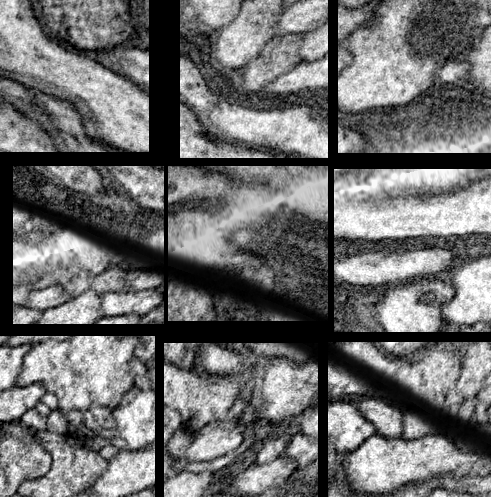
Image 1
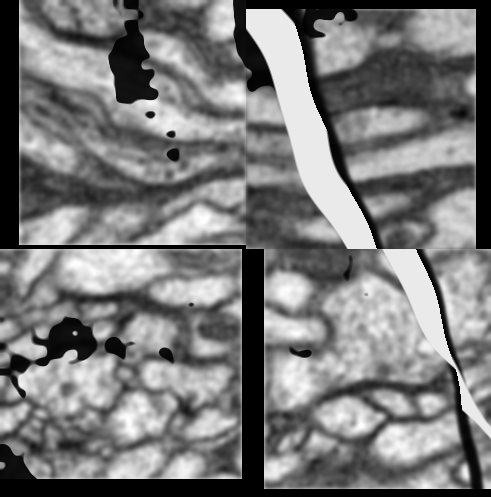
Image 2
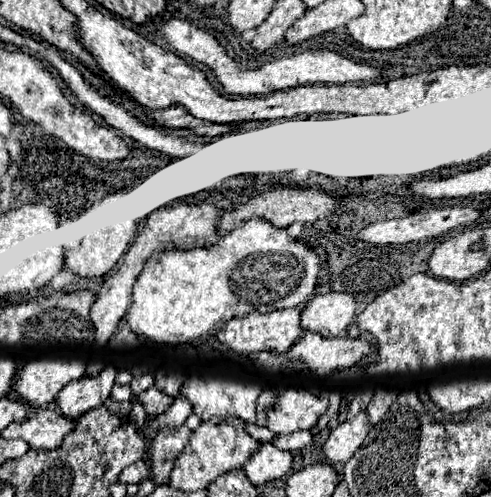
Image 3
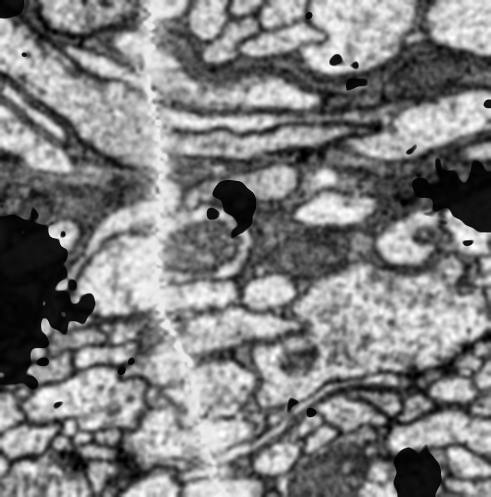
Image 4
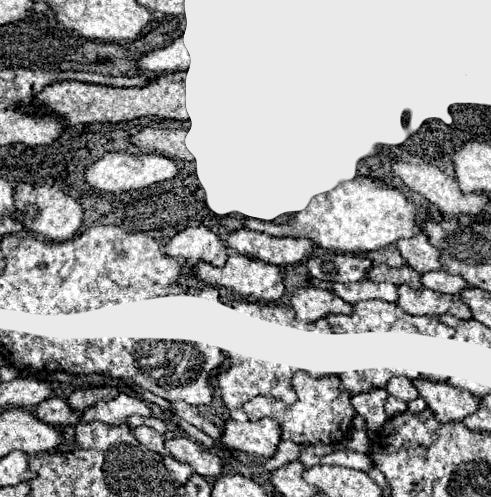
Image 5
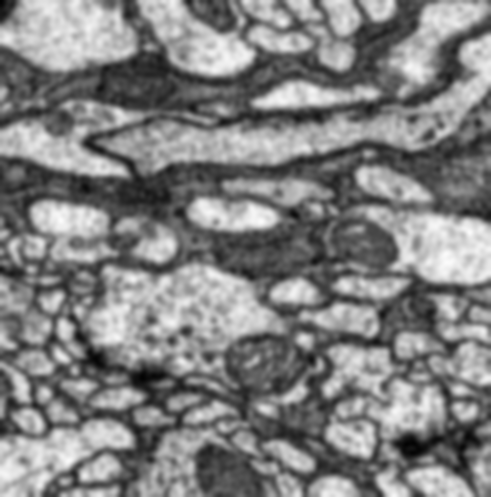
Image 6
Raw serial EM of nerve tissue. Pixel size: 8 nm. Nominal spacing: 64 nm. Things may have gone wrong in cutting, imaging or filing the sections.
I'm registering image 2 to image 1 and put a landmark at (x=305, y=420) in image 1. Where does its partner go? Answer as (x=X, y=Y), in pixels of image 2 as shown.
(x=322, y=414)

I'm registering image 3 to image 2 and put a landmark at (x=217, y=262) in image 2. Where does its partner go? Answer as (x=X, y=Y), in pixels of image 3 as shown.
(x=292, y=296)

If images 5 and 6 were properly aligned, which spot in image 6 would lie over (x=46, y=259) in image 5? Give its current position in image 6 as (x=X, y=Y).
(x=138, y=288)

